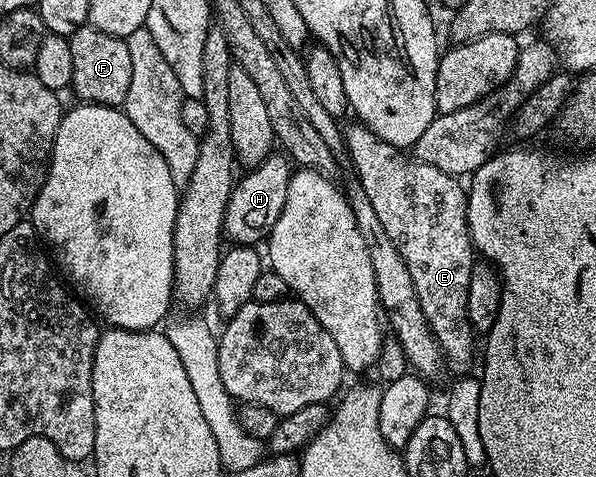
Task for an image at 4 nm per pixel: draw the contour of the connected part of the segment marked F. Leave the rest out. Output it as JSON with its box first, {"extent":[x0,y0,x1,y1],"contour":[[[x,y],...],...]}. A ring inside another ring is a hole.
{"extent":[67,23,131,105],"contour":[[[90,23],[75,30],[75,34],[67,39],[75,66],[75,70],[71,70],[71,92],[77,95],[76,99],[86,104],[124,105],[127,86],[131,86],[131,53],[127,50],[125,40],[94,28]]]}

